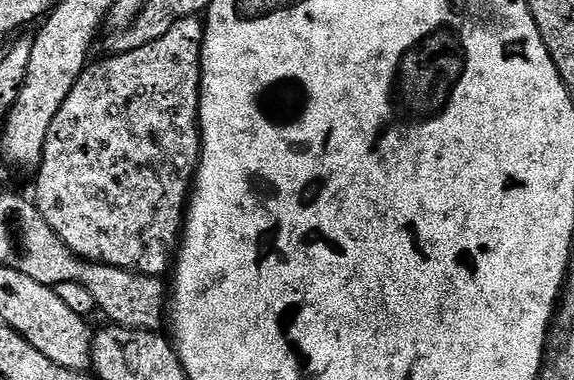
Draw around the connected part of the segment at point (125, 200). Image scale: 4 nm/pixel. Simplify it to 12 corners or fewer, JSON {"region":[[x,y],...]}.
{"region":[[203,31],[88,64],[33,200],[163,277],[199,170]]}

